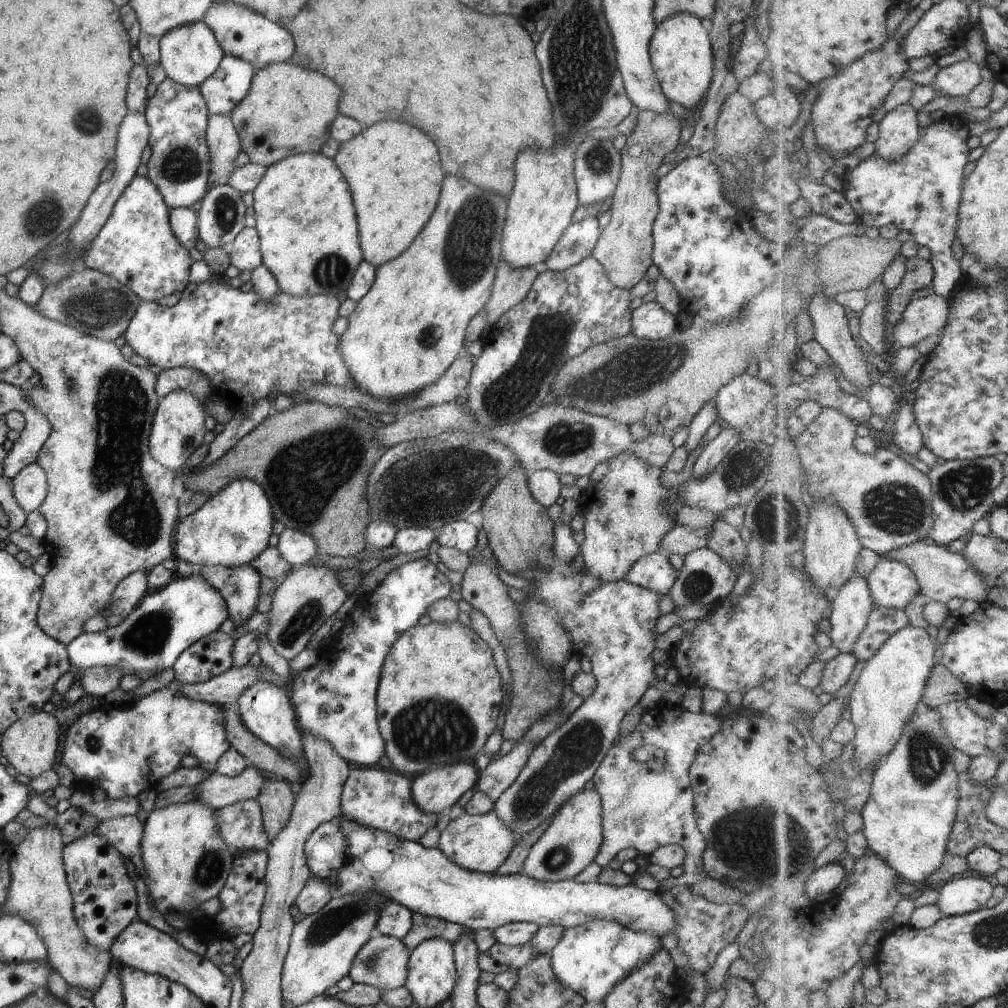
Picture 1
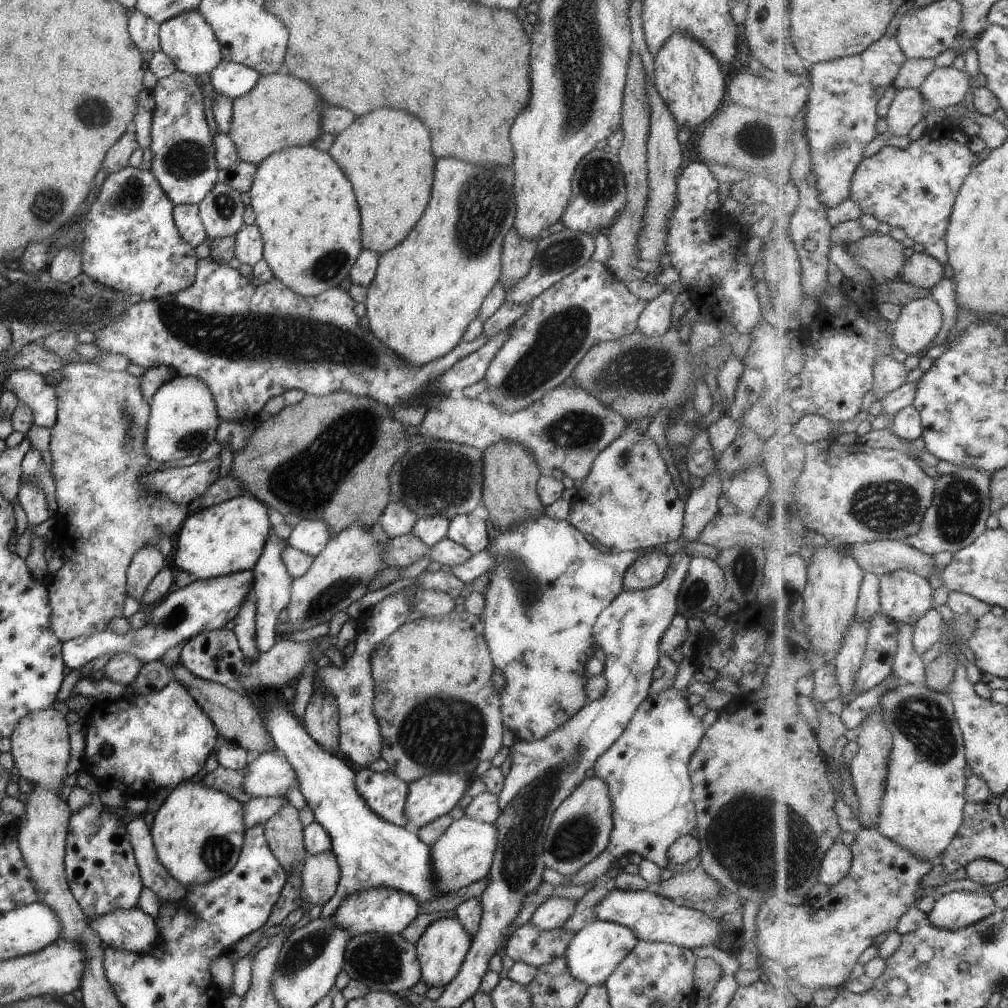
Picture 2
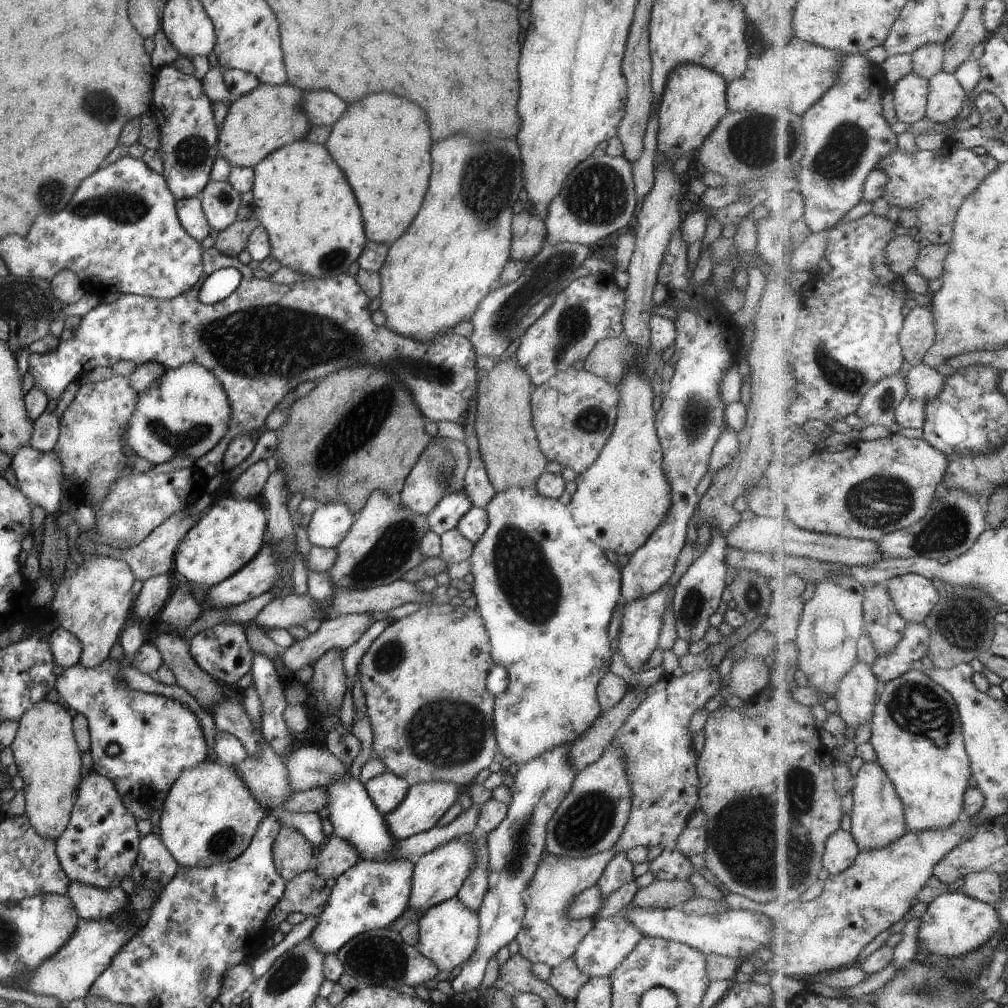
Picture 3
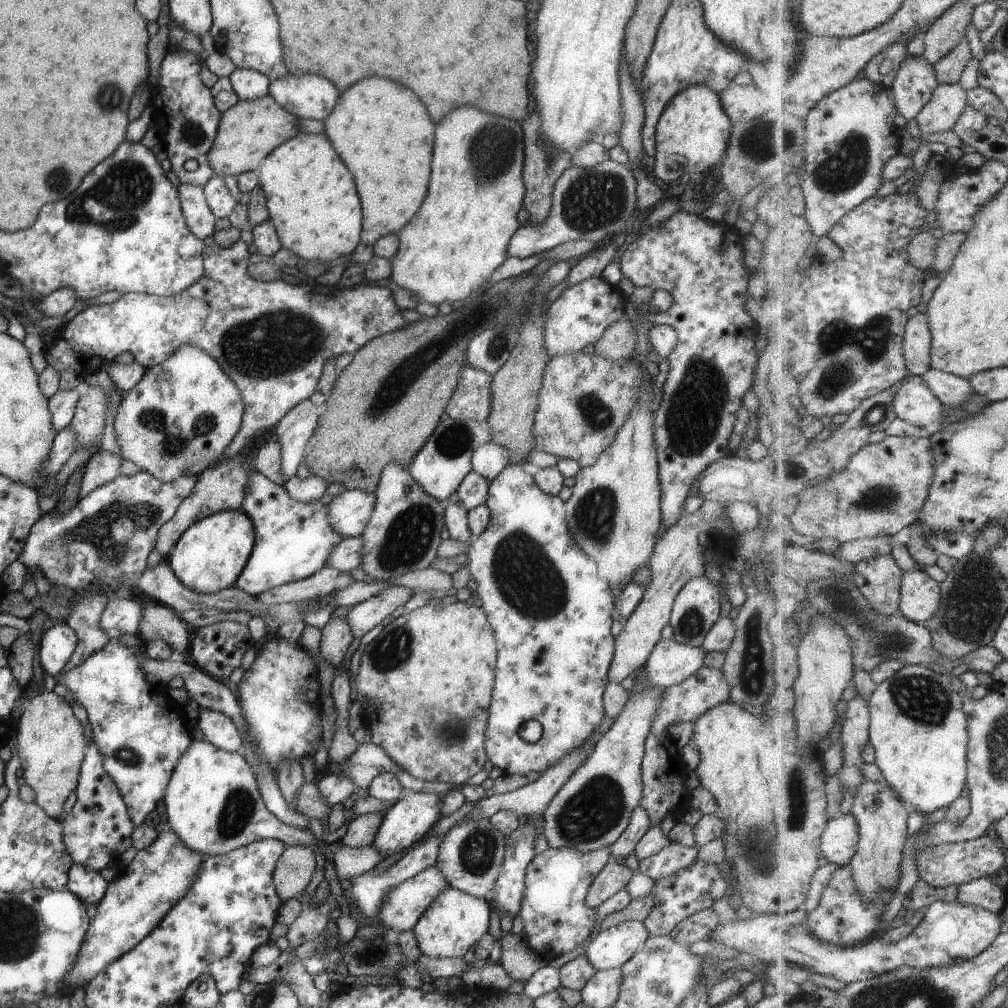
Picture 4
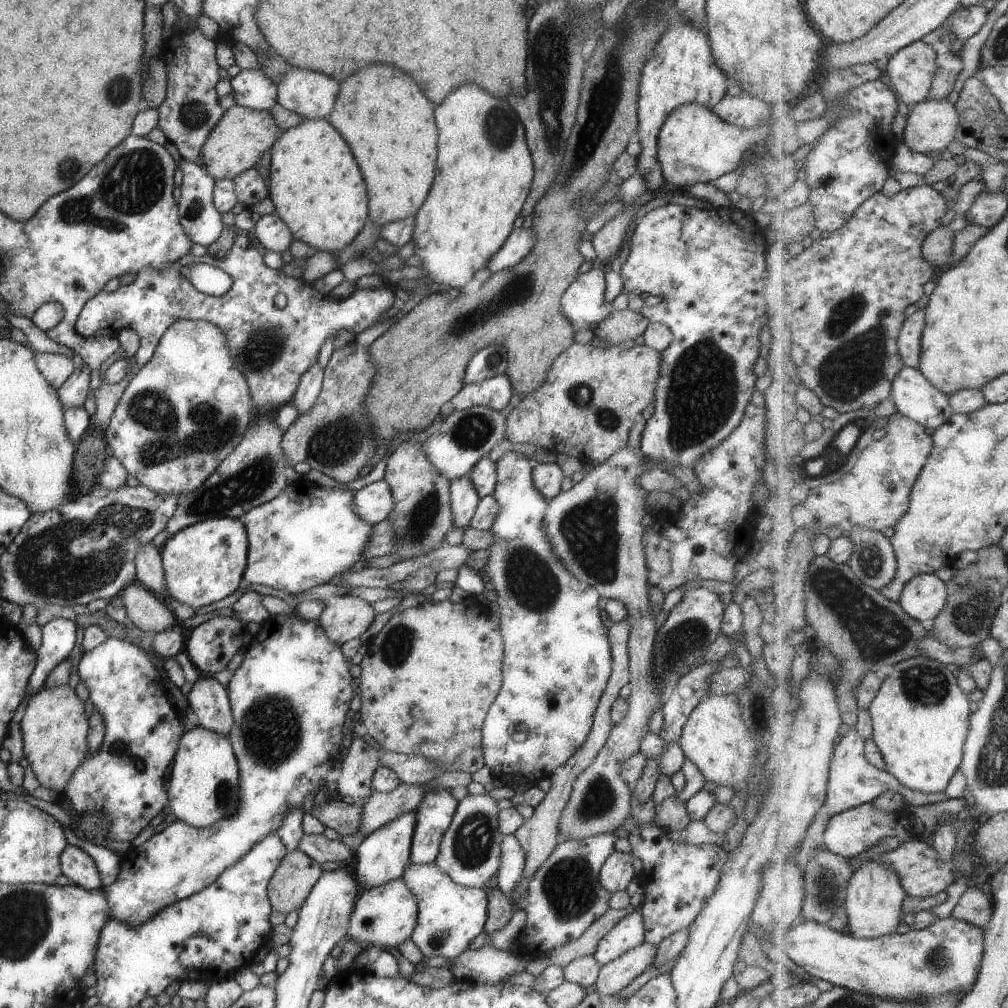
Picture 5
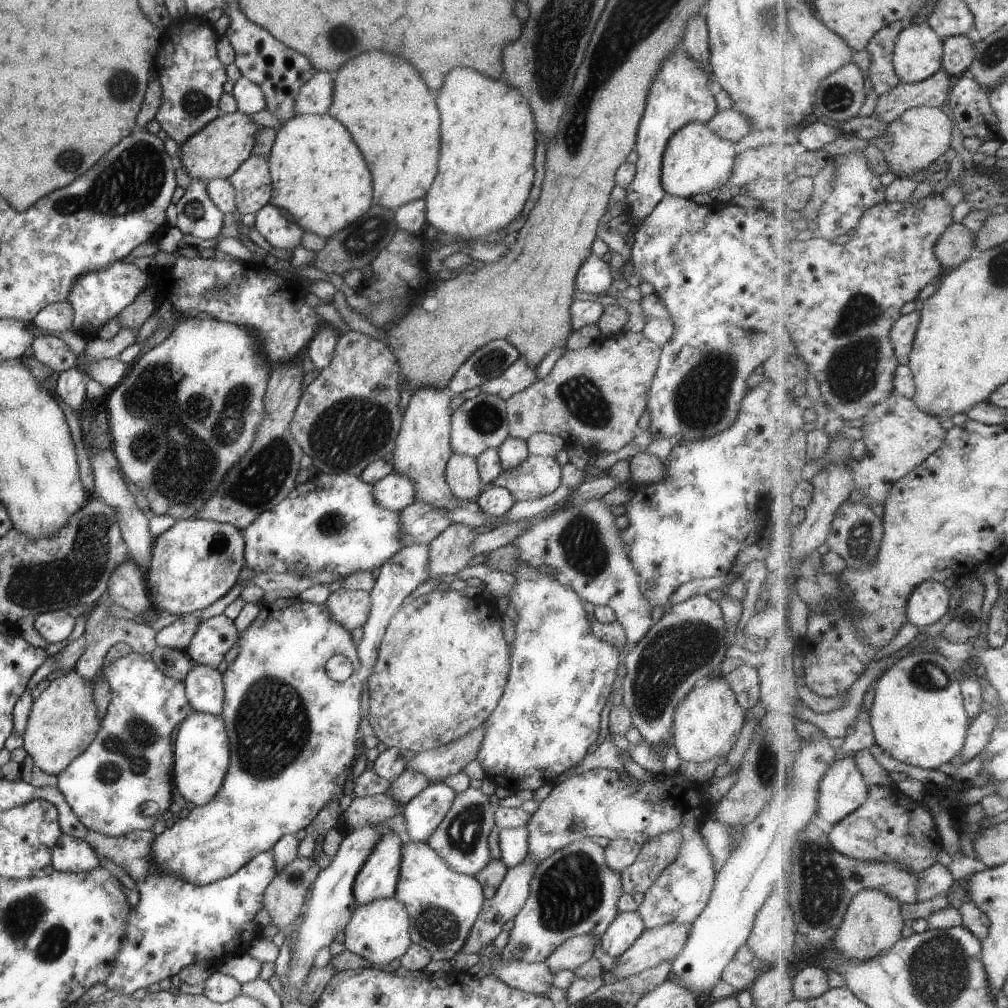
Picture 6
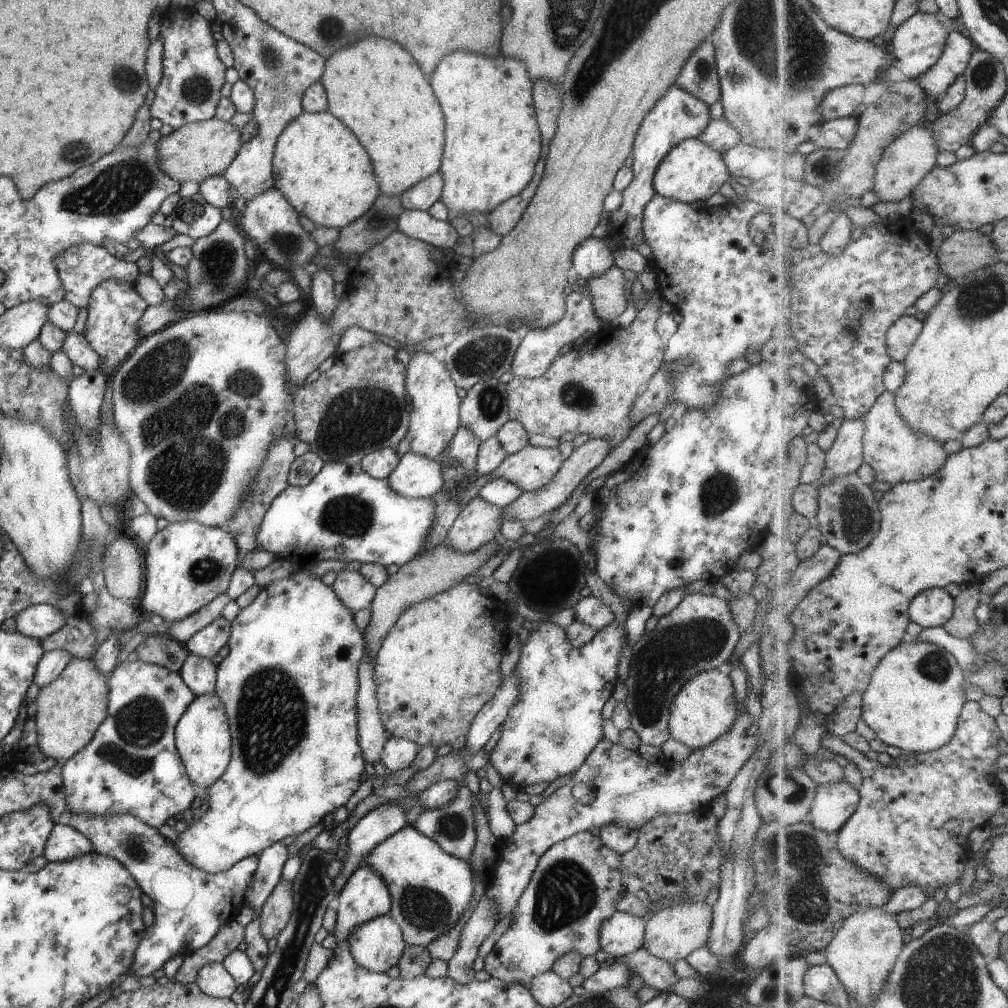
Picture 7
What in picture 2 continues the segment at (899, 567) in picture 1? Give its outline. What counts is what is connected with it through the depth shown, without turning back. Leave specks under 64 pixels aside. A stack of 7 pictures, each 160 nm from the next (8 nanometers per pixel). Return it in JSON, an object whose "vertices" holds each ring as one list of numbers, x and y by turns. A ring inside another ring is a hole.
{"vertices":[[911,571,880,576,881,608,893,620,915,625,935,606,935,589,926,577]]}

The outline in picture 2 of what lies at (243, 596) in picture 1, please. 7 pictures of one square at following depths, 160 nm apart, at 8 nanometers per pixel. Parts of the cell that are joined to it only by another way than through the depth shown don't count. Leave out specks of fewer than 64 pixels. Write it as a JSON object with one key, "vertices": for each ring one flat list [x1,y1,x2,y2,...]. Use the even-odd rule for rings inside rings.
{"vertices":[[251,589,250,594,244,600,244,603,241,605,241,608,238,610,238,613,234,616,233,620,235,621,235,626,233,627,232,631,235,633,237,637,237,642,241,652,244,654,245,657,249,658,250,662,255,662,257,657,261,654,256,647,255,639,254,639,254,616,255,616,255,605,254,605,254,598,251,596]]}

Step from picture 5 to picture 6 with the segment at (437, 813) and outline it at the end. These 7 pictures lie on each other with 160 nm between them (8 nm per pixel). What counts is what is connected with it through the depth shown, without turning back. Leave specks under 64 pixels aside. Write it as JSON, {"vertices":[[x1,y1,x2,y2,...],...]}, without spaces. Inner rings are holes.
{"vertices":[[443,781,429,783,403,806,406,838,425,841,429,833,439,824,444,812,449,810,456,794]]}

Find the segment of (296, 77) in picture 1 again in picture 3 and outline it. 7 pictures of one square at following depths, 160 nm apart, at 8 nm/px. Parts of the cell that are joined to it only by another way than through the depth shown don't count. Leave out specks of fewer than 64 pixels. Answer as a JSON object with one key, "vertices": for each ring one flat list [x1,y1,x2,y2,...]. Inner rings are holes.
{"vertices":[[287,82,279,86,259,83,229,104,222,126,218,129,216,156,223,158,231,167,253,168,276,148,305,138,311,124,301,105,301,92]]}

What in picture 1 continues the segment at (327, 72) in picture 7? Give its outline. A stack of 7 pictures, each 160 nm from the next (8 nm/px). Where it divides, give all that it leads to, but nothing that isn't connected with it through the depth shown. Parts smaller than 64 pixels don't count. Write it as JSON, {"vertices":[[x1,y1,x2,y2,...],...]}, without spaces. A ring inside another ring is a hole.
{"vertices":[[381,120,343,142,333,156,349,182,362,258,374,267,399,256,431,216,441,188,441,162,435,144,405,122]]}

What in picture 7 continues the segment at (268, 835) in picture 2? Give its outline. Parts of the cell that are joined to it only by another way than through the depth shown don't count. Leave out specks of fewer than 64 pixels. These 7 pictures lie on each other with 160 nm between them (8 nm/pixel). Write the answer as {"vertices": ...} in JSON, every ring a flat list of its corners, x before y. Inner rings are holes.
{"vertices":[[280,880,265,899,259,913,258,929,263,939,275,938,287,924,292,904,292,883]]}

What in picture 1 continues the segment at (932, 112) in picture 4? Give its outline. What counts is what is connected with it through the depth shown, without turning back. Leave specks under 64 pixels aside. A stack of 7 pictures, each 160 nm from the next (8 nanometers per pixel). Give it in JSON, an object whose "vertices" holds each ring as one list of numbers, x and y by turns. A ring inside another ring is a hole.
{"vertices":[[969,60,959,61,939,69,934,79,934,90,942,96,968,97,982,82,980,66]]}

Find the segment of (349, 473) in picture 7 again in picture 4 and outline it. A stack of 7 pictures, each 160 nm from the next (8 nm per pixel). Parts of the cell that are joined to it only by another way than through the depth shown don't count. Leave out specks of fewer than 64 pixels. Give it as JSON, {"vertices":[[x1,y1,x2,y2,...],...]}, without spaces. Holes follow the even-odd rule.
{"vertices":[[254,468,247,470,240,510,251,518,255,530,255,544,245,567,232,586,253,597,269,588,307,578,319,568,324,568,323,564,331,548,342,540,327,522,326,506,318,500,303,504,289,498,281,483,269,481]]}

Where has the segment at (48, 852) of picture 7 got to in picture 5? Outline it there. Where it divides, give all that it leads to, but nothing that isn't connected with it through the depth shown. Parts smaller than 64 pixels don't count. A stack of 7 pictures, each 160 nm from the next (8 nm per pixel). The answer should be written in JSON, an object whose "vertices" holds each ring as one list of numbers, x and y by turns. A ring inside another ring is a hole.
{"vertices":[[66,844,59,854,60,874,74,885,79,885,85,890,99,889,102,887,99,873,95,868,93,859,81,848]]}

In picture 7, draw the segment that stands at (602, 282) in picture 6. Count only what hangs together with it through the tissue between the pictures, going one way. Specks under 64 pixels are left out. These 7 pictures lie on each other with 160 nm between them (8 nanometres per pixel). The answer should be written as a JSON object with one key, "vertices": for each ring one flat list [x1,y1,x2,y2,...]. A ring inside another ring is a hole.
{"vertices":[[590,234,584,241,577,243,572,252,571,265,579,280,584,282,586,278,597,276,613,265,611,250]]}

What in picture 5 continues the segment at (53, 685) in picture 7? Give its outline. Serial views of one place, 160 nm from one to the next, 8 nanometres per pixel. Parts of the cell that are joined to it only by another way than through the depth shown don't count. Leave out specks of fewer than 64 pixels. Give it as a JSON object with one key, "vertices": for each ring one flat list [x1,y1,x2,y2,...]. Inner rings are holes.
{"vertices":[[64,684,58,687,41,687,30,696,20,720,22,752,29,768,35,773,41,786,62,796,62,788,69,776,81,766,88,752,88,717,83,701,78,699,74,688]]}

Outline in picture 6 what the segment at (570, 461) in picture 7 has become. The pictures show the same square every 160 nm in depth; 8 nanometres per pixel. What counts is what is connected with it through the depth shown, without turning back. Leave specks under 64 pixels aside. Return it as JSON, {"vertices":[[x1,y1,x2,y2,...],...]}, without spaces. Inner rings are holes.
{"vertices":[[422,386,416,388,402,413,400,431,390,459,392,470,405,475,414,484,414,501,431,504,448,510,450,523,469,525,470,527,491,526,502,521,502,517,487,516,475,502,463,503,453,498,444,477,444,468,452,453,449,444,450,414,449,399,452,396,445,388]]}

